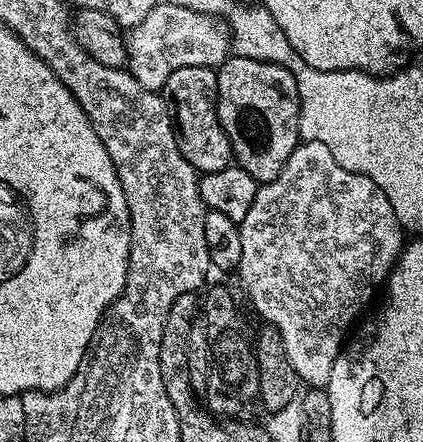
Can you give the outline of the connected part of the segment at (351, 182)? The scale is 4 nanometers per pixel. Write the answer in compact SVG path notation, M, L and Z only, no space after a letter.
M307 140L298 143L296 150L291 154L291 158L287 158L283 170L271 183L258 187L255 202L251 202L251 210L247 210L247 218L243 218L240 226L241 237L243 238L243 258L240 263L245 273L243 286L249 287L249 291L253 293L253 298L257 302L257 306L261 308L261 312L281 325L280 332L284 335L285 344L288 345L287 358L291 362L291 366L295 366L295 374L299 374L302 385L309 388L325 388L331 378L335 358L342 352L343 345L346 343L346 341L344 342L345 331L356 322L357 315L372 302L373 295L376 292L378 295L379 289L388 281L390 272L393 271L394 266L397 265L397 260L401 257L401 249L407 243L403 225L398 222L391 202L383 194L383 190L379 190L379 186L375 186L375 182L371 182L371 178L360 176L343 166L339 166L339 162L335 162L331 150L327 150L327 146L323 146L323 142Z

